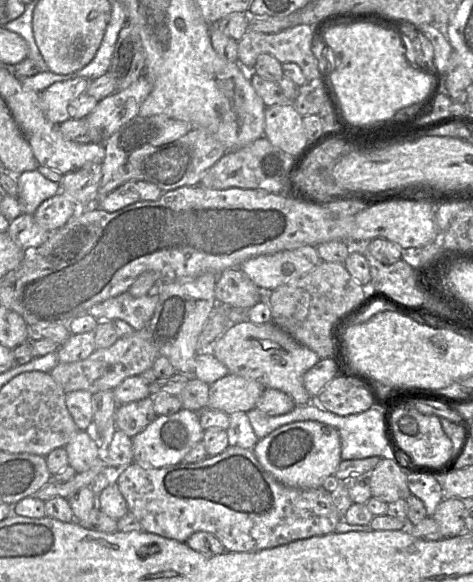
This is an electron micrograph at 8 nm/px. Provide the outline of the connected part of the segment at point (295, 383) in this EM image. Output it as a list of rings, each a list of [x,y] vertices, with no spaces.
[[[248,319],[237,322],[209,350],[228,368],[230,374],[258,381],[265,388],[280,390],[288,394],[296,406],[313,400],[304,387],[303,376],[320,360],[319,356],[272,321],[266,324],[254,324]]]

